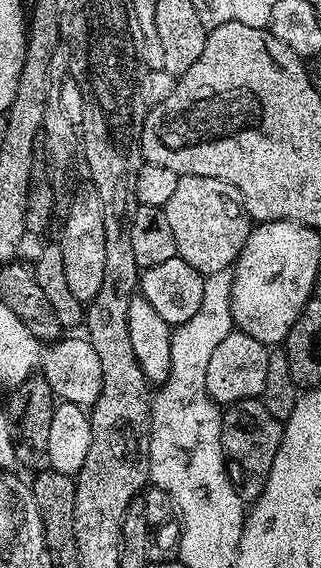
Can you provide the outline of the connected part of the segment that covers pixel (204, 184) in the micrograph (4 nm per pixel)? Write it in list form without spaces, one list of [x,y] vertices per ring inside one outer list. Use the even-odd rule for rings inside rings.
[[[205,175],[180,177],[163,210],[179,248],[177,256],[204,275],[231,269],[253,228],[251,218],[243,210],[243,197],[238,191],[221,179]]]

